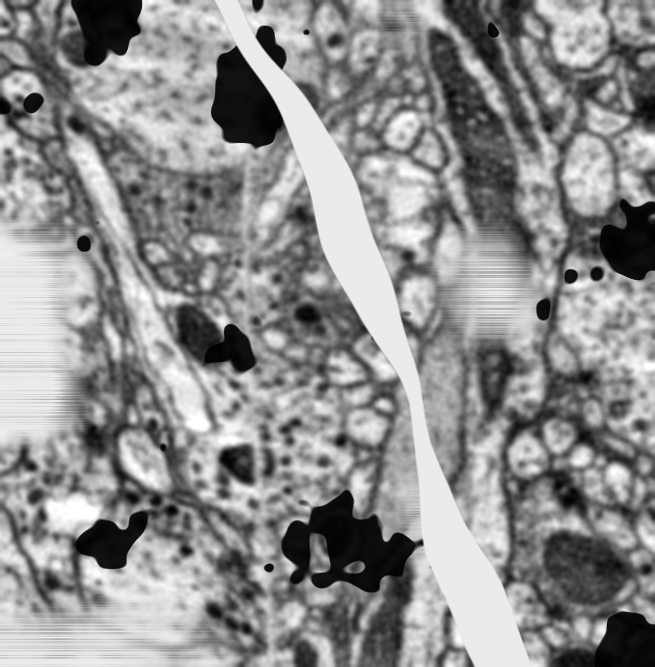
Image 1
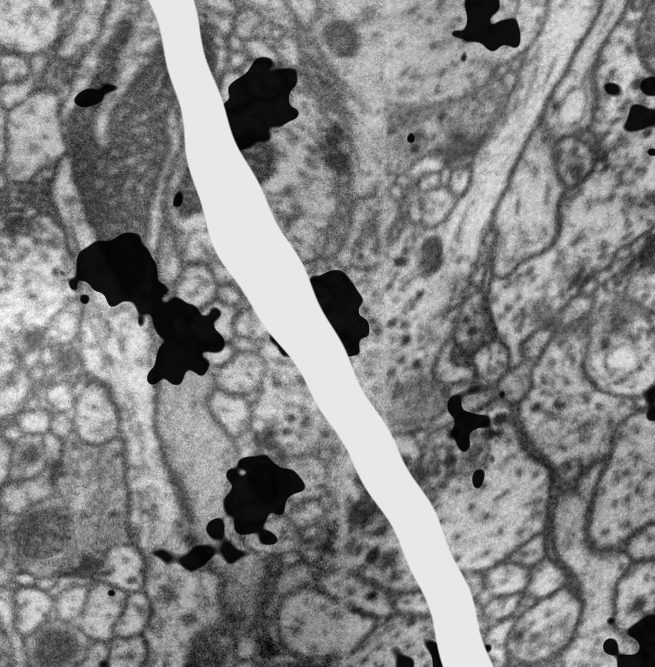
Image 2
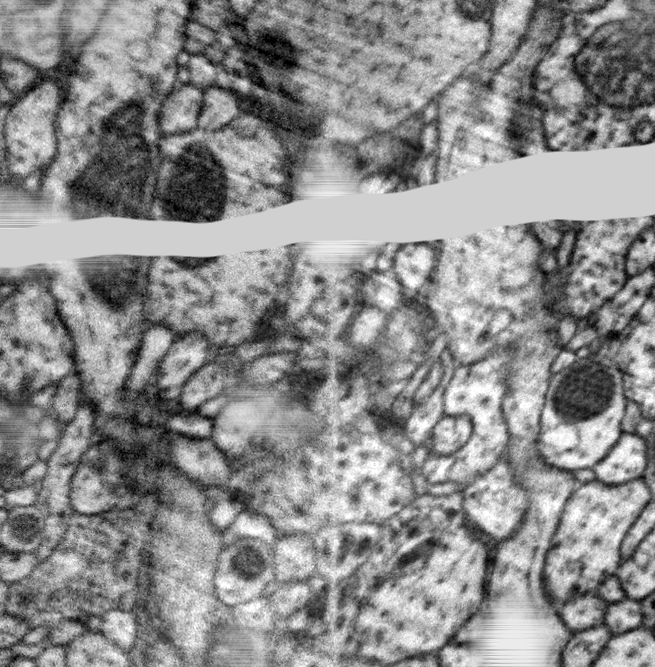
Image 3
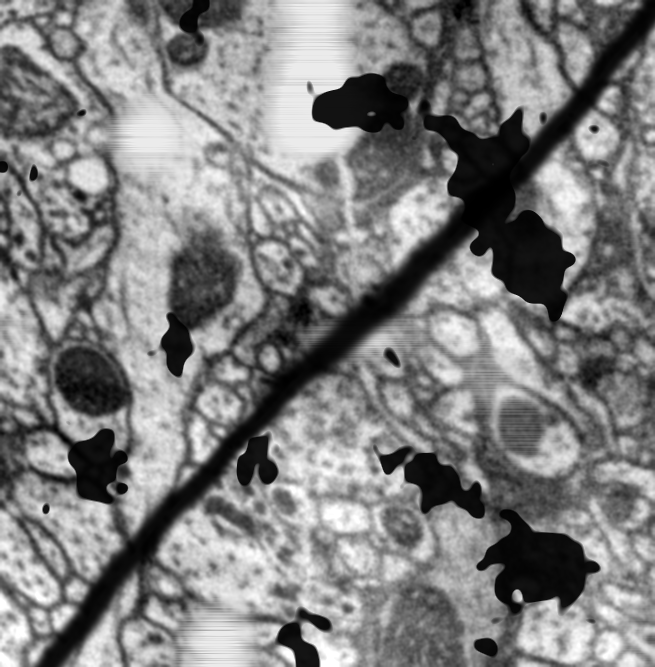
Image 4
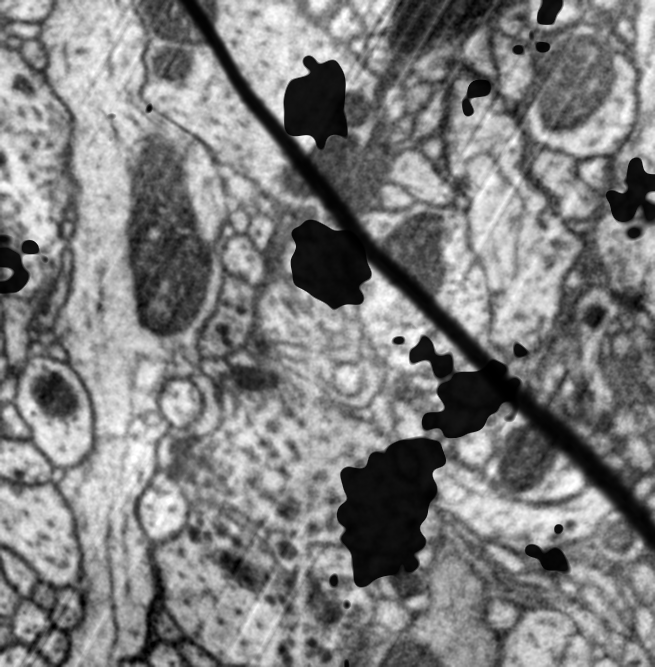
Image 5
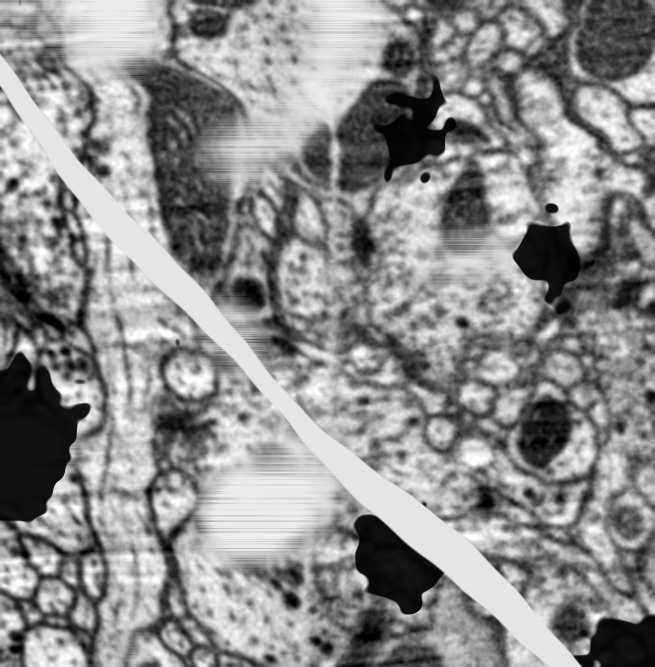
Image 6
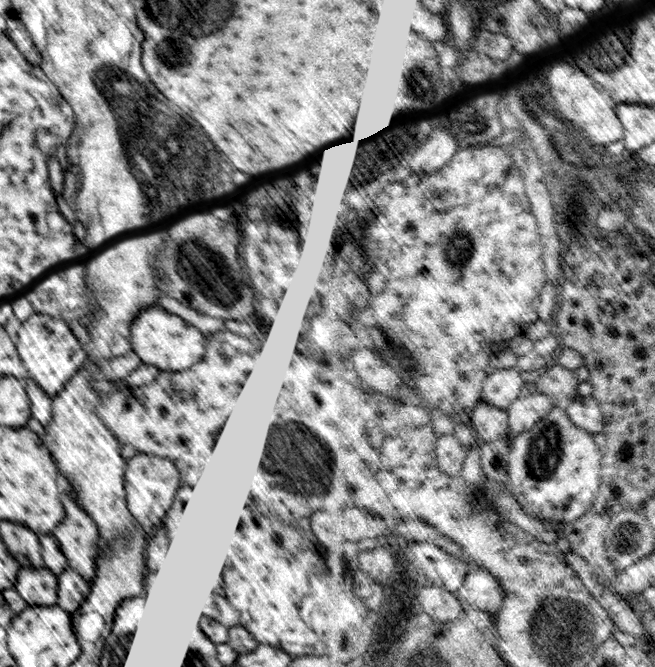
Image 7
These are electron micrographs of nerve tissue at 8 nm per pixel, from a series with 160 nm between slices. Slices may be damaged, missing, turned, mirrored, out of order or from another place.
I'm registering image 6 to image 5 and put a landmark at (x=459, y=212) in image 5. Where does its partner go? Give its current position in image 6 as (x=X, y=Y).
(x=509, y=154)

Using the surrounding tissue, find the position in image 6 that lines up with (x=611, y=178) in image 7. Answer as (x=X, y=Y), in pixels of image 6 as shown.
(x=622, y=180)

